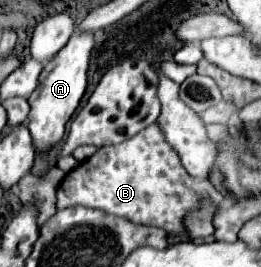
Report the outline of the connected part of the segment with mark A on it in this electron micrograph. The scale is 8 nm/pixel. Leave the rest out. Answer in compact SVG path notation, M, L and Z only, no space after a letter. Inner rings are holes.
M78 32L72 34L68 44L54 56L50 62L44 64L44 70L40 74L40 84L38 88L30 94L30 114L28 114L28 130L32 134L36 152L48 150L54 146L58 140L62 140L66 132L66 122L78 108L86 86L88 86L88 66L90 66L90 56L94 50L94 32Z

